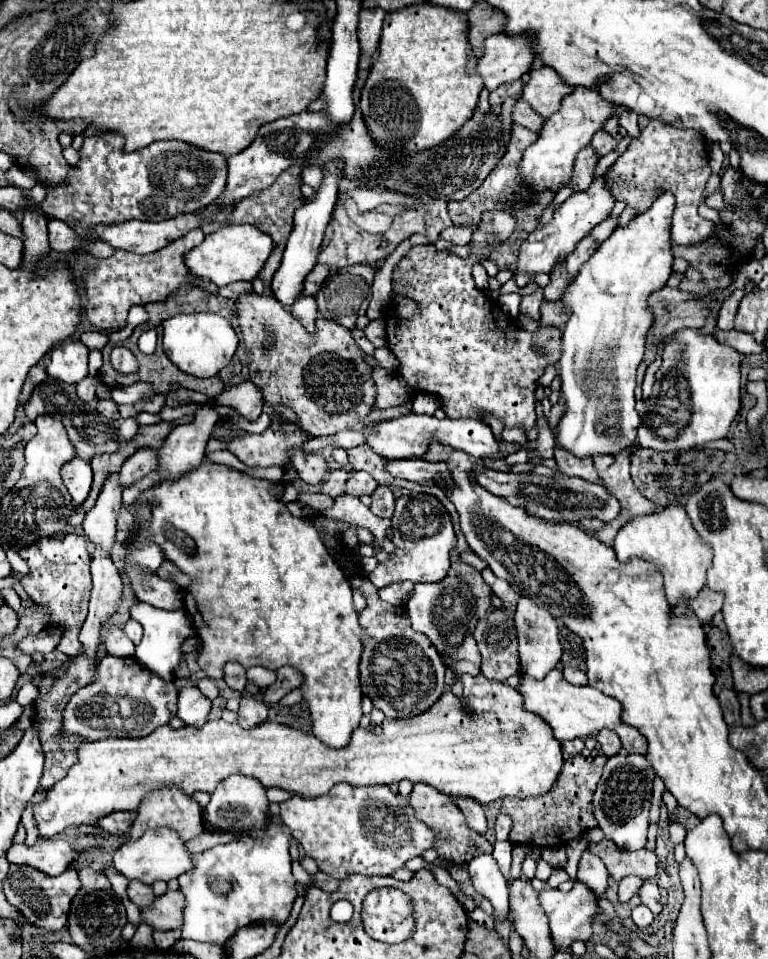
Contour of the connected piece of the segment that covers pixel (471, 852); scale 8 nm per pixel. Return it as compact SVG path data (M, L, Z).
M414 785L410 799L408 799L410 807L414 809L414 815L418 821L430 825L430 829L434 831L434 849L440 853L440 857L448 863L454 865L464 865L470 863L470 859L474 859L478 853L492 853L492 845L486 841L486 837L474 833L472 829L466 829L466 819L462 817L462 811L458 809L458 805L454 805L454 801L450 801L450 797L442 797L442 793L434 793L434 789L430 789L430 785Z

